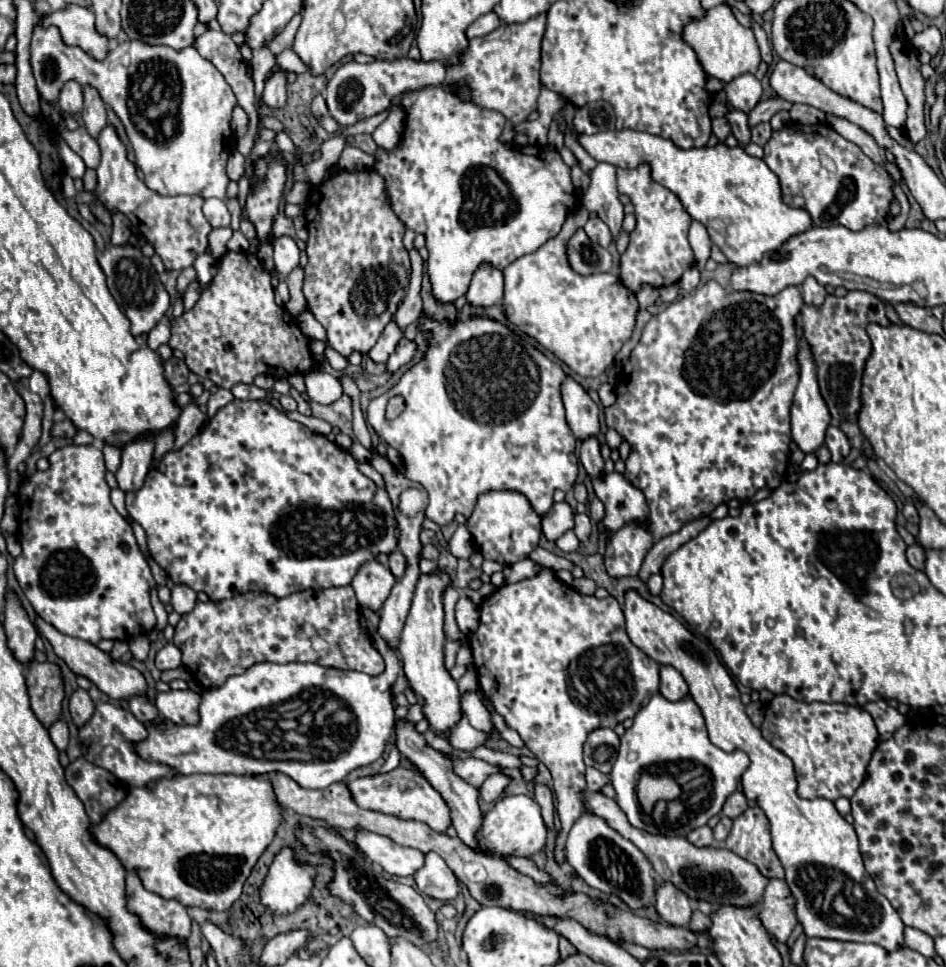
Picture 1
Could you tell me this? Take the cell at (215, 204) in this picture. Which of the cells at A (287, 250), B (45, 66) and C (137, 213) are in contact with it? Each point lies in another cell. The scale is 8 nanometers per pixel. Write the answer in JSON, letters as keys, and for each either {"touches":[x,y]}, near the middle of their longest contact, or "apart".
{"A":"apart","B":{"touches":[225,204]},"C":{"touches":[204,214]}}

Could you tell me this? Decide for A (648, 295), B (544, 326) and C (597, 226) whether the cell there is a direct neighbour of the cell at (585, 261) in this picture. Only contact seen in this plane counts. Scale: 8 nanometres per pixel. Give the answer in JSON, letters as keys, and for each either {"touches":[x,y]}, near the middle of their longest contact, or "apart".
{"A":"apart","B":{"touches":[570,264]},"C":{"touches":[592,240]}}

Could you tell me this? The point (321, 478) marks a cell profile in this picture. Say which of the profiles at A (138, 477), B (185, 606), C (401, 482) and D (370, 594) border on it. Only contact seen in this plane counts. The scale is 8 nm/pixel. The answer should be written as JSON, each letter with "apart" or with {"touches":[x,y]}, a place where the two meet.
{"A":{"touches":[141,485]},"B":{"touches":[187,585]},"C":{"touches":[388,495]},"D":{"touches":[359,567]}}

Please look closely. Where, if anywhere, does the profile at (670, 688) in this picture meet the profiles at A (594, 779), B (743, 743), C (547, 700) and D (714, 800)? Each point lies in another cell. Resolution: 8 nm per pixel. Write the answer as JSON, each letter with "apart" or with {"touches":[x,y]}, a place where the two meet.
{"A":"apart","B":{"touches":[680,674]},"C":{"touches":[659,678]},"D":{"touches":[671,699]}}

